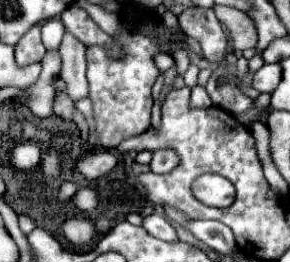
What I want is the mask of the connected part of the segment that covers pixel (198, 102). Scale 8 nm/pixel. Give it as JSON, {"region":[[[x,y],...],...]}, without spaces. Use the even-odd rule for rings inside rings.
{"region":[[[202,86],[192,88],[192,96],[190,96],[190,108],[210,108],[212,100],[206,94],[206,90]]]}

